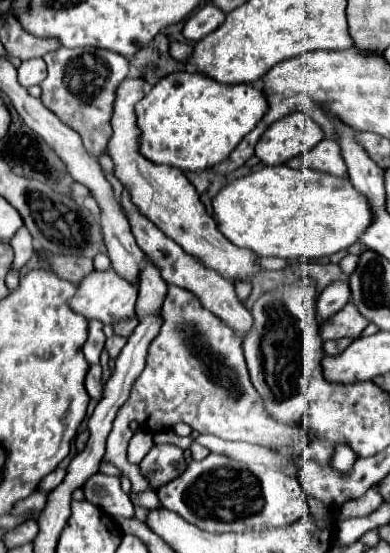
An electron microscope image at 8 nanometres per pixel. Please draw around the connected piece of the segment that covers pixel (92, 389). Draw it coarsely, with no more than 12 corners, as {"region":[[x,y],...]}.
{"region":[[91,366],[85,378],[87,394],[93,402],[103,392],[101,366]]}

